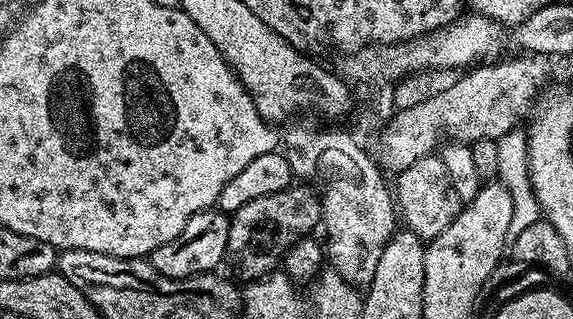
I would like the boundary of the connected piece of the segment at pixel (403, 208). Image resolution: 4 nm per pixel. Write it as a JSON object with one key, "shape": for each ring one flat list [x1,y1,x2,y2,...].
{"shape":[[430,155,411,163,411,167,396,174,395,181,395,202,400,220,404,228,412,231,422,242,428,243,443,235,443,231,447,231,447,227,451,227,451,223,455,223,461,214,461,200,459,195,455,195,451,175,447,175,447,167,443,167,440,156]]}

